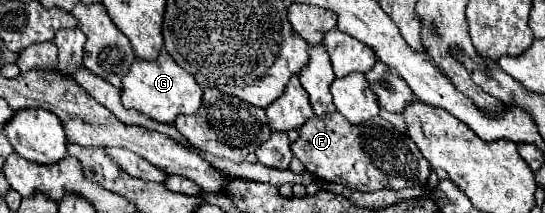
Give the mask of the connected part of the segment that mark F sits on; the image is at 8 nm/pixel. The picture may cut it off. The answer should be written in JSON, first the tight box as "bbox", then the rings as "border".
{"bbox":[291,112,429,192],"border":[[[339,112],[327,118],[313,116],[299,128],[299,138],[291,142],[291,150],[307,172],[325,182],[339,182],[361,192],[423,186],[429,178],[429,162],[423,158],[415,142],[407,138],[407,132],[393,128],[381,116],[363,122],[363,126],[351,126],[351,122]]]}

